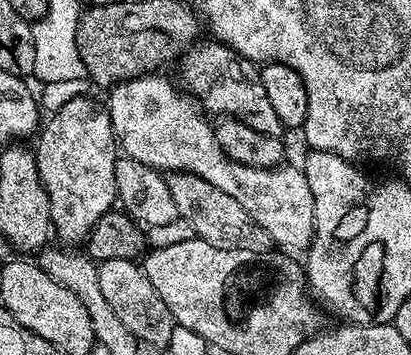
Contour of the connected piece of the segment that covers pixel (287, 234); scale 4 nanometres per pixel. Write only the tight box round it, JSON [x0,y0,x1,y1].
[109,74,315,254]

